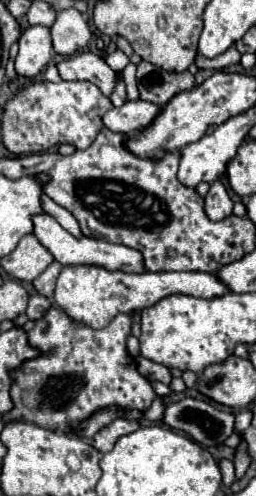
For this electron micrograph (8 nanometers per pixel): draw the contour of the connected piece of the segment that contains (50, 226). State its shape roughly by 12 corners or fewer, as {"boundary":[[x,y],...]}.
{"boundary":[[49,214],[33,218],[37,240],[65,266],[93,264],[143,274],[141,252],[73,238]]}

